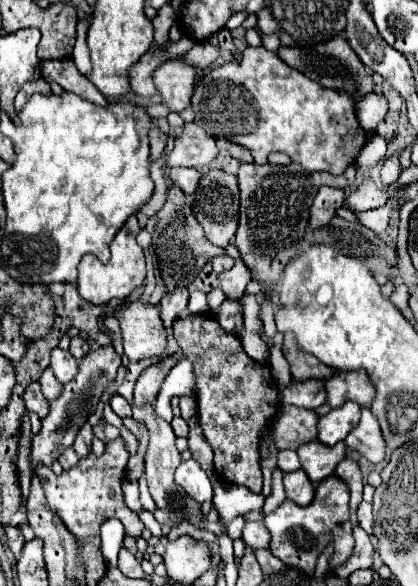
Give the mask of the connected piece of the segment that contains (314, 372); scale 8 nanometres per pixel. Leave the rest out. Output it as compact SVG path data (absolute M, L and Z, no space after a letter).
M288 334L286 336L286 344L282 348L288 364L290 364L290 372L292 378L296 382L304 382L305 380L326 380L334 374L334 370L326 364L322 364L318 358L310 356L310 354L302 354L294 342L294 338Z

